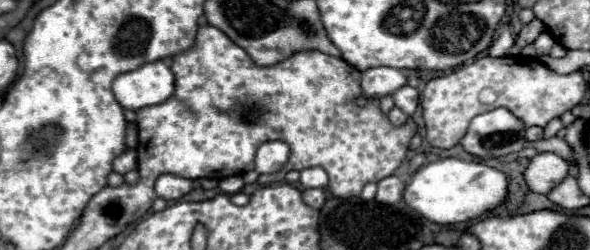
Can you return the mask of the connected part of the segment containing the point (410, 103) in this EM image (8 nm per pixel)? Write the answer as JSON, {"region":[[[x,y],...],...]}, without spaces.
{"region":[[[404,85],[404,87],[398,89],[392,97],[394,97],[396,107],[402,109],[402,111],[410,117],[410,115],[416,111],[416,107],[418,107],[418,97],[420,97],[420,93],[418,93],[414,87]]]}

